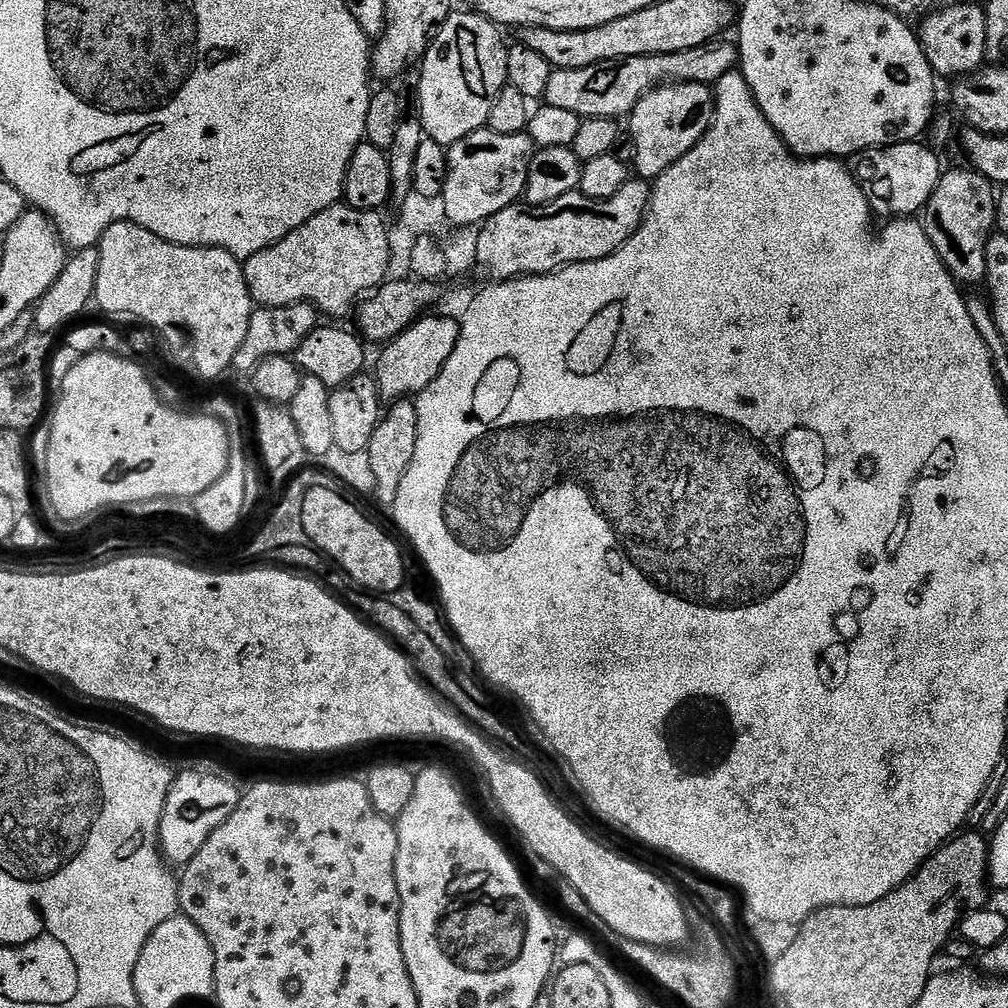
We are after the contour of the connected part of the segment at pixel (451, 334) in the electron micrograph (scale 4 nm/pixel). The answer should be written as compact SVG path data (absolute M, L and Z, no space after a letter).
M436 314L421 316L406 331L383 345L381 352L384 353L381 354L380 361L376 364L374 375L376 384L380 387L380 395L385 401L395 402L419 396L422 390L426 390L426 386L430 386L430 382L434 382L434 378L438 378L442 366L446 366L446 358L450 358L450 354L454 354L454 346L458 346L458 338L460 337L460 320L452 316L432 315Z

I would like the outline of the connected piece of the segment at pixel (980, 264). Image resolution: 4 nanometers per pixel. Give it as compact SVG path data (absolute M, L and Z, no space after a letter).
M971 167L945 171L940 177L928 205L922 209L922 223L934 250L948 267L948 272L961 285L983 285L988 279L986 246L997 231L996 201L997 189L992 181Z

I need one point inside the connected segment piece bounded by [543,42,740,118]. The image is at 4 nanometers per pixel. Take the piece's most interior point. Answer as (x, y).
(602, 90)

